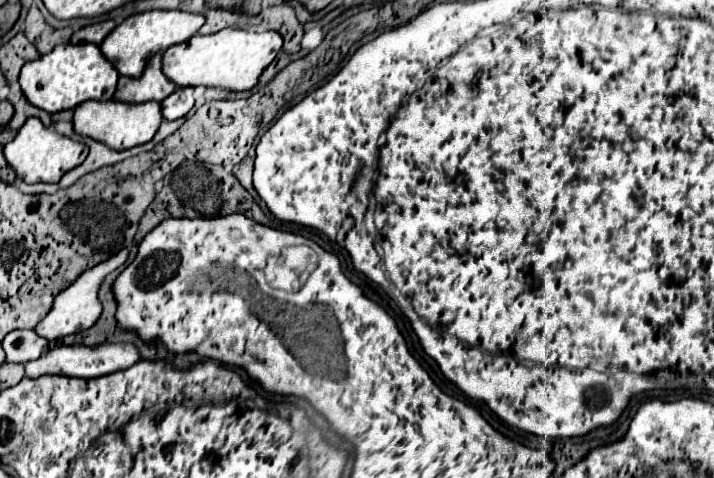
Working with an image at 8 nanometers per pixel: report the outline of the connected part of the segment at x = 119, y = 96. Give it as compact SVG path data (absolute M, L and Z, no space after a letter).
M157 53L147 61L141 77L119 77L115 99L125 103L143 103L143 101L163 101L177 87L161 71L163 55Z

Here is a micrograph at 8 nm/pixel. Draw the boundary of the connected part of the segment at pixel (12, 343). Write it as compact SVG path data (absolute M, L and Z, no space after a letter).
M17 329L7 333L1 345L9 363L27 363L41 357L49 341L45 337L39 337L33 329Z

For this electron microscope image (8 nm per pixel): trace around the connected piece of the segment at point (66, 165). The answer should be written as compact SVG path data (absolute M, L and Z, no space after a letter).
M31 117L25 121L25 125L17 131L15 139L5 145L5 159L7 163L17 171L17 177L25 183L59 183L59 179L71 169L85 161L89 149L87 145L73 141L57 131L51 131L45 127L39 119Z

